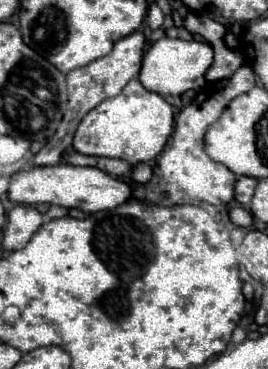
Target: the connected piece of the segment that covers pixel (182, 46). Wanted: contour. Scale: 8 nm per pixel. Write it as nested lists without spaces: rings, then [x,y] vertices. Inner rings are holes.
[[[161,37],[143,53],[141,71],[137,79],[147,91],[159,95],[181,95],[187,89],[199,89],[203,85],[203,75],[211,65],[211,61],[213,61],[213,49],[201,41]]]

